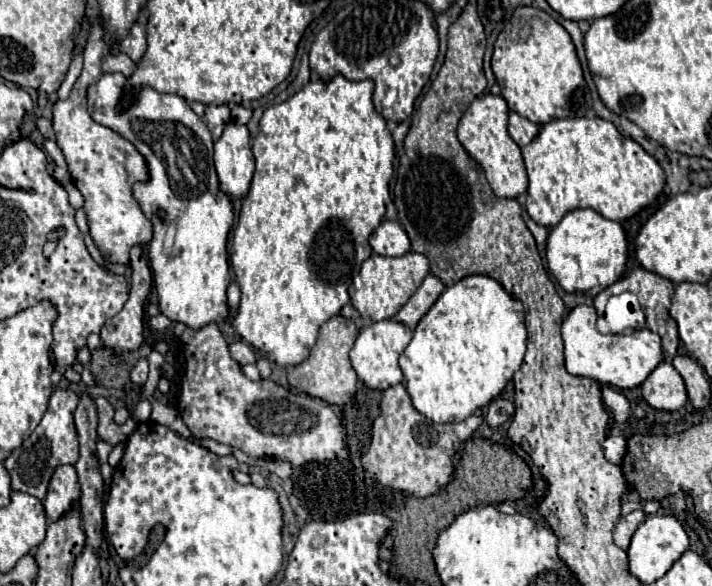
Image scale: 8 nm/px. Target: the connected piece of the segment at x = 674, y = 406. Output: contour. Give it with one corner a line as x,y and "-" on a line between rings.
660,362
658,368
644,380
642,396
652,408
666,412
680,410
688,400
684,380
670,362

